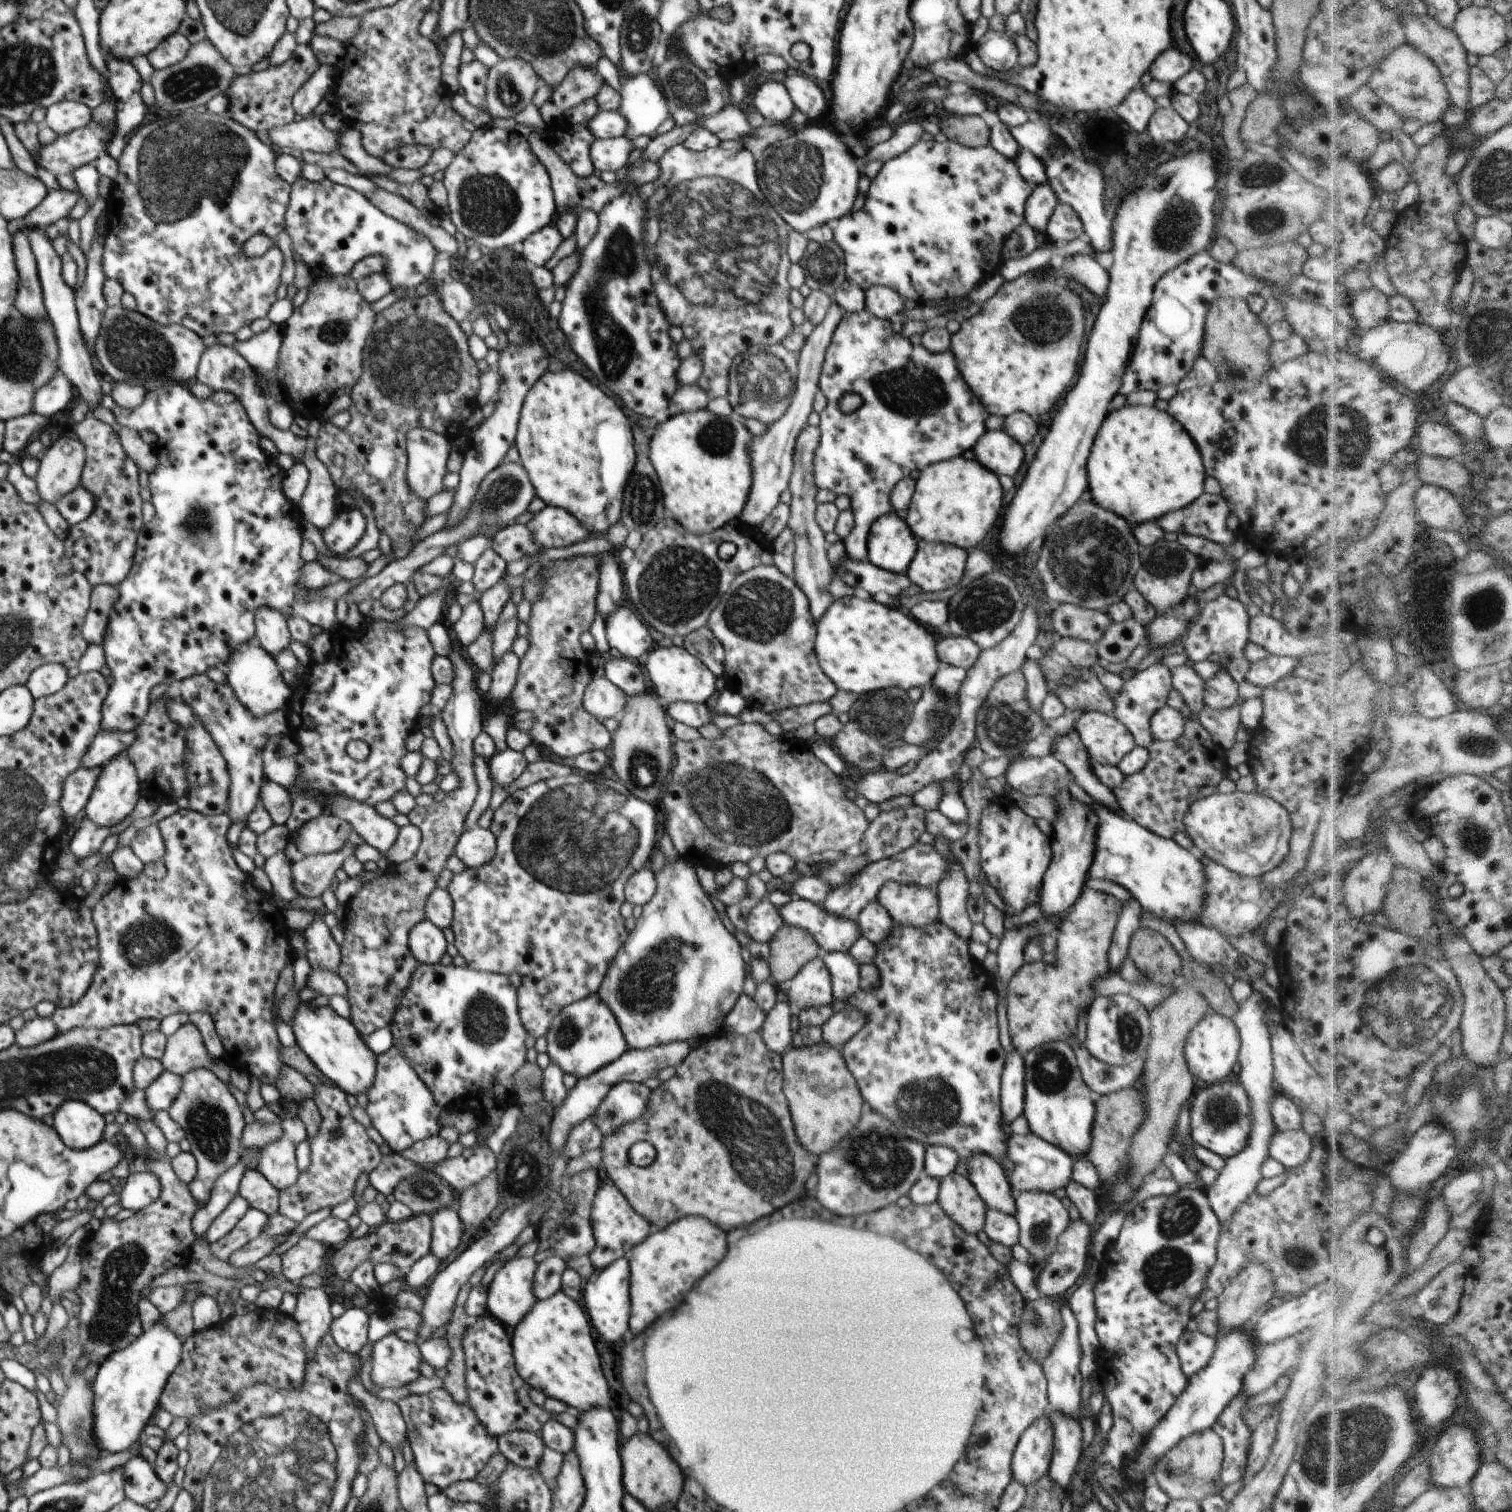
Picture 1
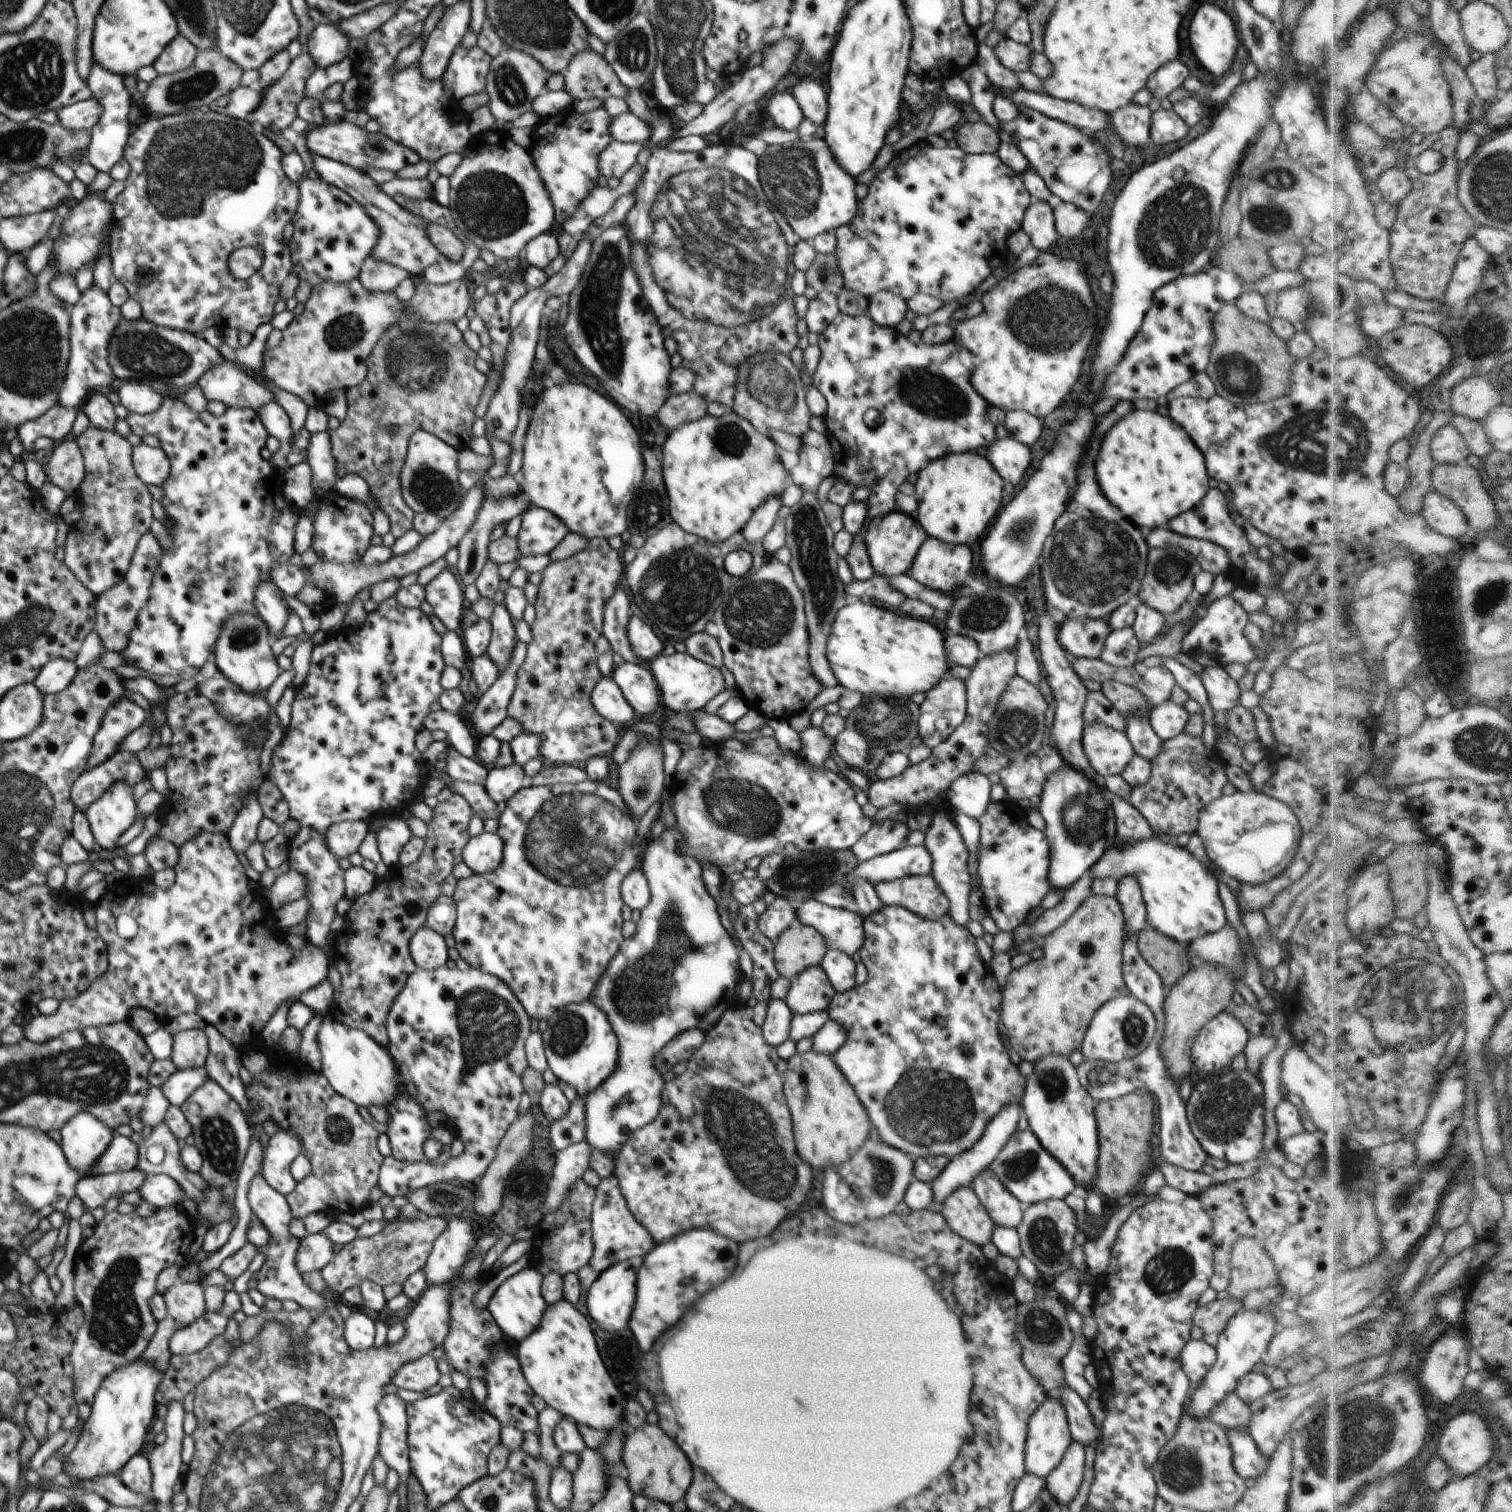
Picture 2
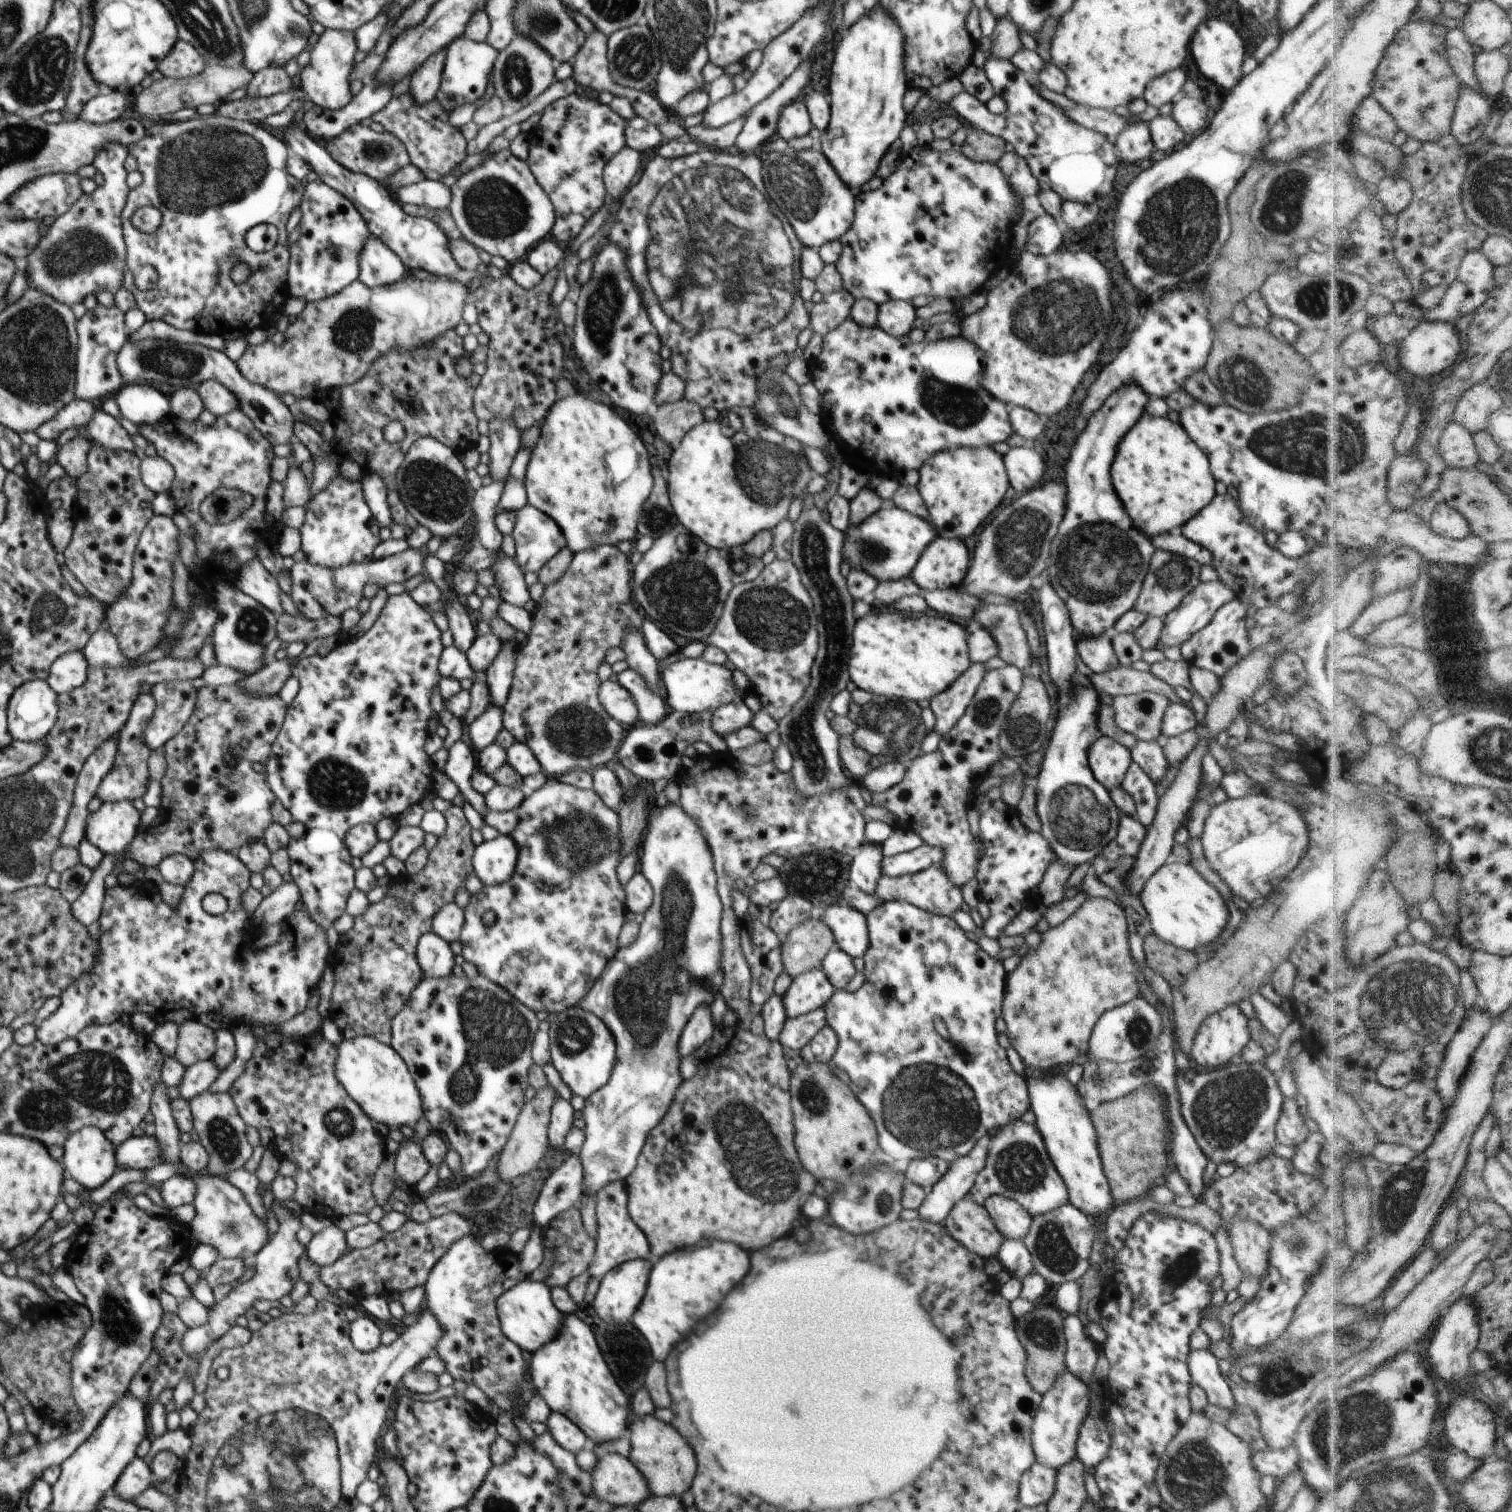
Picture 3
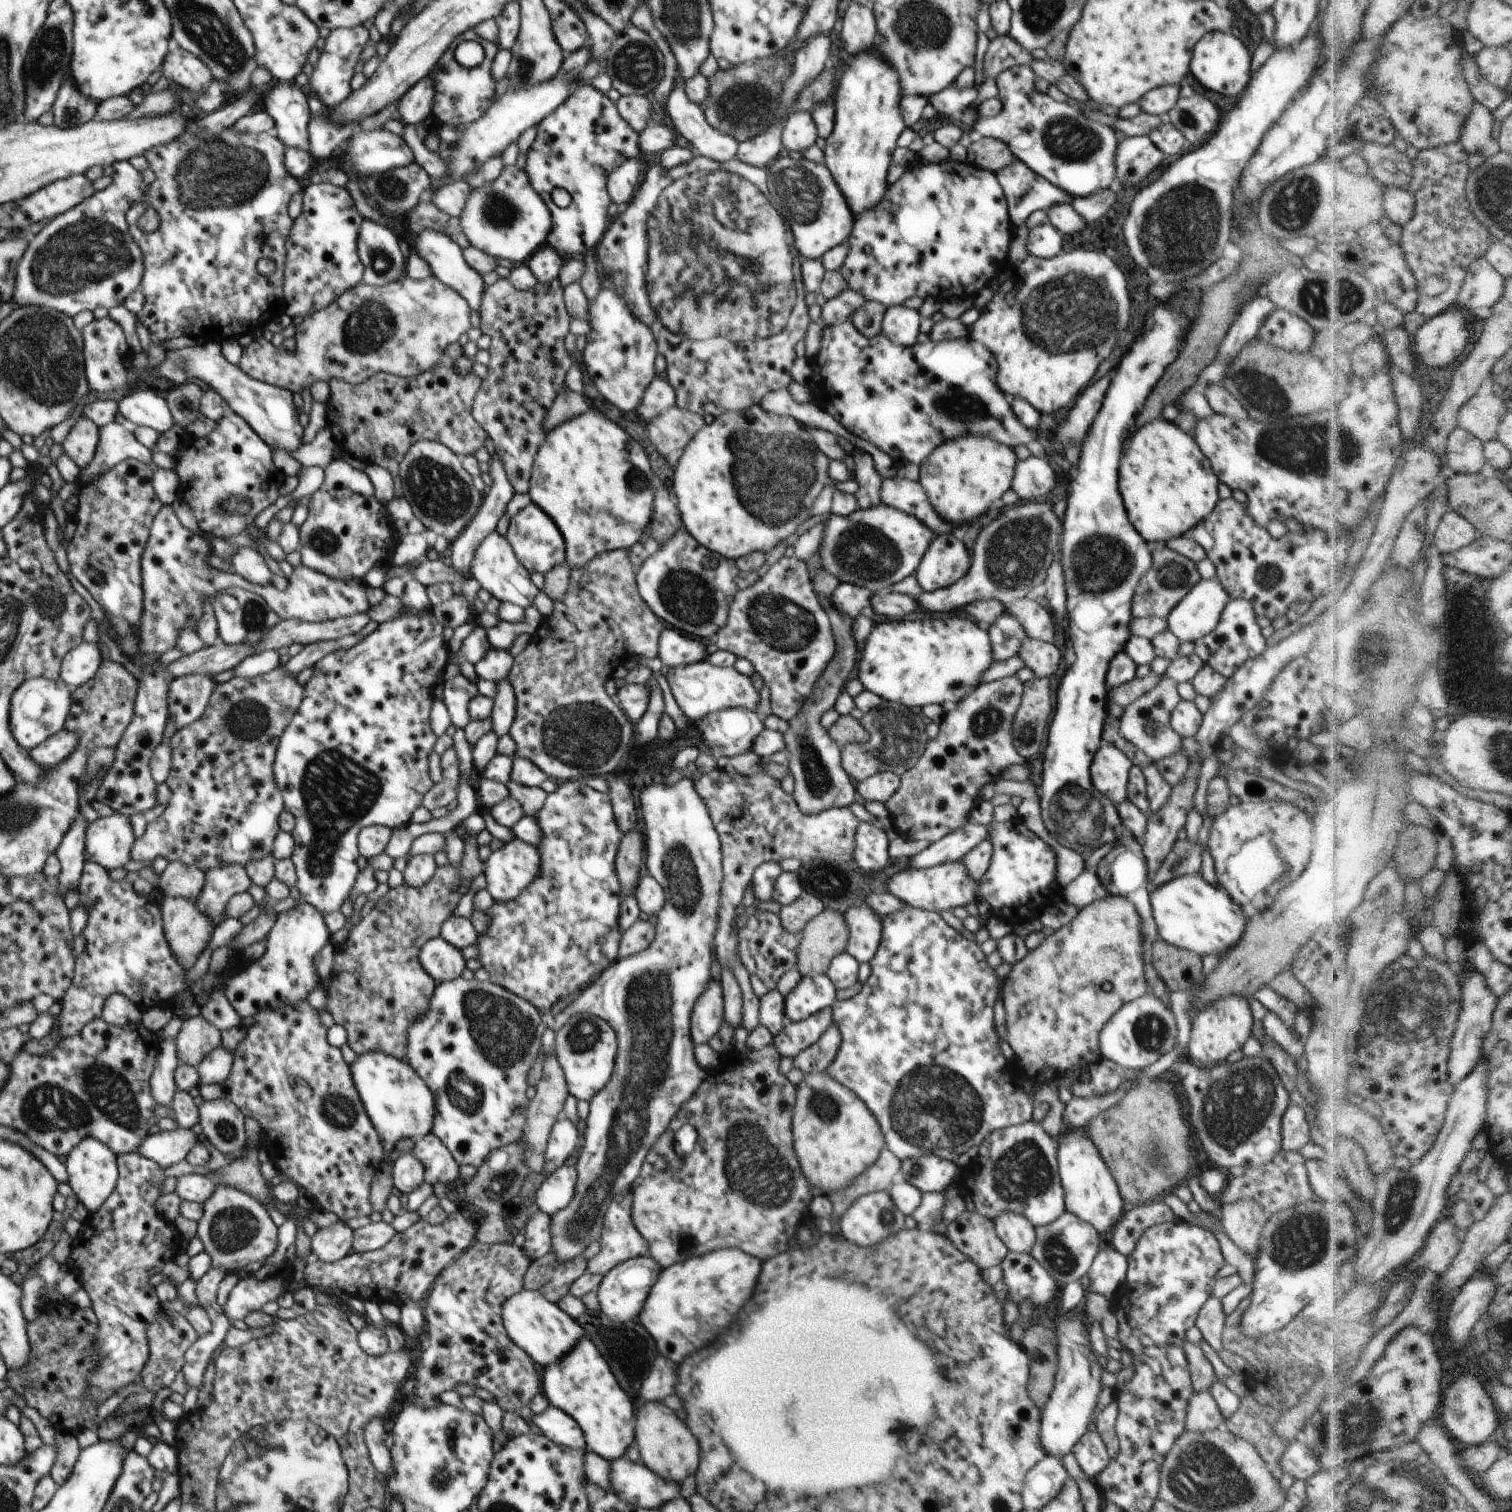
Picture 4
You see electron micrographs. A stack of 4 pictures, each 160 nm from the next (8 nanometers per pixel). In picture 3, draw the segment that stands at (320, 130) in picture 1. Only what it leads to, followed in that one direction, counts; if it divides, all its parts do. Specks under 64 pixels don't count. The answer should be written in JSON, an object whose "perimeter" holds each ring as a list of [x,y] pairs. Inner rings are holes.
{"perimeter":[[[360,124],[352,125],[348,130],[322,144],[341,167],[351,170],[353,173],[364,173],[379,183],[388,180],[395,172],[411,163],[404,143],[396,136],[386,131],[375,132],[370,127]]]}

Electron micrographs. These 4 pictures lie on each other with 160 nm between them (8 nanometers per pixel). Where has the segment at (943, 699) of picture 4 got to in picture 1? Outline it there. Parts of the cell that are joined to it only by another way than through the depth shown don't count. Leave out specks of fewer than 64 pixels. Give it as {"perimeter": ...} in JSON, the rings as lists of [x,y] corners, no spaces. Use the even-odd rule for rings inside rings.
{"perimeter":[[[852,595],[836,599],[816,622],[816,626],[815,656],[824,674],[843,691],[863,695],[880,689],[899,688],[906,692],[916,686],[924,689],[933,681],[941,663],[933,631],[897,609],[882,605],[872,598],[864,600]]]}

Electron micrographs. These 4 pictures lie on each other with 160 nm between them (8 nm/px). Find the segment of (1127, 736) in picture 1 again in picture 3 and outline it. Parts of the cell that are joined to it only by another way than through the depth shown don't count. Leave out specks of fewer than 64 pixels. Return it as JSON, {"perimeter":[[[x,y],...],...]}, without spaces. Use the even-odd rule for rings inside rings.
{"perimeter":[[[1104,735],[1089,746],[1088,760],[1094,778],[1109,791],[1121,786],[1128,767],[1133,763],[1128,748]]]}

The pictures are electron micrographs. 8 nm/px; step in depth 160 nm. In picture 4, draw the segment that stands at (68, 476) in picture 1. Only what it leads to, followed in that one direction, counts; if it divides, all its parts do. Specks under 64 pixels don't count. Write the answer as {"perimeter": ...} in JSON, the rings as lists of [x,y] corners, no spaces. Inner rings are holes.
{"perimeter":[[[80,417],[63,441],[65,452],[82,470],[95,455],[99,426],[88,417]]]}

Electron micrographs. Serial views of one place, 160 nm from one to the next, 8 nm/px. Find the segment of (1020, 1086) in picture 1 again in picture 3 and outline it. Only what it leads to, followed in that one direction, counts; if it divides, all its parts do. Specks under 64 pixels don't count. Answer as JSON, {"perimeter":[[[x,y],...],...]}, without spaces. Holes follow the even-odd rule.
{"perimeter":[[[1000,1129],[991,1131],[978,1141],[967,1155],[949,1163],[944,1176],[929,1191],[926,1190],[925,1199],[917,1208],[920,1219],[942,1224],[952,1207],[960,1199],[968,1197],[977,1174],[984,1168],[988,1156],[988,1140],[996,1131],[1000,1132]]]}

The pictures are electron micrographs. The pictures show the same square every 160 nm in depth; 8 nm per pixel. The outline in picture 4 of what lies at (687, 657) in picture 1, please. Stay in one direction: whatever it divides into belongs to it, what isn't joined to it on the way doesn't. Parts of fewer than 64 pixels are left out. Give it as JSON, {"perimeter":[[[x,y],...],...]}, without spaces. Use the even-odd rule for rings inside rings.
{"perimeter":[[[708,659],[683,667],[669,668],[665,675],[673,697],[691,723],[703,719],[707,714],[730,707],[742,707],[756,712],[760,704],[760,693],[752,679],[736,667],[717,667]]]}

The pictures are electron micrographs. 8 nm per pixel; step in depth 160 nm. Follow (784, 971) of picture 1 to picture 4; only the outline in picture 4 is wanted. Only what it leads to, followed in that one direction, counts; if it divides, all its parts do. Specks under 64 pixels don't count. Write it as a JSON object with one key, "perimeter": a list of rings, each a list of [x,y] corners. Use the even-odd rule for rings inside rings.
{"perimeter":[[[826,908],[808,921],[799,936],[797,969],[801,975],[826,975],[832,959],[847,947],[849,928],[845,914]]]}

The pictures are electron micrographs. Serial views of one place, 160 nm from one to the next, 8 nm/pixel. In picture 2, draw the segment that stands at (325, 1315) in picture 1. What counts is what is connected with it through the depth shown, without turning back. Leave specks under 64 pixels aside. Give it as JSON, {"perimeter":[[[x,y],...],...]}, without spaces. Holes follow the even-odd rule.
{"perimeter":[[[260,1174],[251,1180],[247,1197],[254,1216],[266,1225],[271,1236],[269,1243],[264,1247],[266,1260],[258,1271],[258,1279],[254,1284],[263,1295],[297,1302],[316,1318],[326,1308],[327,1301],[322,1295],[306,1286],[298,1270],[295,1258],[301,1239],[290,1232],[289,1226],[294,1218],[286,1197],[274,1190]]]}

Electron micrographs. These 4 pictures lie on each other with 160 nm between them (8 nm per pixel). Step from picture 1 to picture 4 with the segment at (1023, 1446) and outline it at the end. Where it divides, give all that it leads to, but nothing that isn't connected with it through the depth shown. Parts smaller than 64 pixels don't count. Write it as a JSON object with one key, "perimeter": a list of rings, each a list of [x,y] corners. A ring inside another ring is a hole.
{"perimeter":[[[1068,1311],[1061,1315],[1056,1324],[1058,1366],[1055,1385],[1048,1402],[1041,1410],[1040,1438],[1046,1454],[1062,1458],[1073,1449],[1081,1436],[1088,1430],[1098,1395],[1104,1386],[1100,1383],[1102,1366],[1098,1363],[1095,1350],[1090,1344],[1089,1330],[1082,1321],[1082,1313]]]}

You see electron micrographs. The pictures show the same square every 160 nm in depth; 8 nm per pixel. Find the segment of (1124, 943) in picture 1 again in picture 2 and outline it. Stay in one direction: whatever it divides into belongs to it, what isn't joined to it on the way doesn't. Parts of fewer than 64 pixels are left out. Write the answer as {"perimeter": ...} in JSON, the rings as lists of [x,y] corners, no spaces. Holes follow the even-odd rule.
{"perimeter":[[[1124,876],[1118,882],[1116,896],[1124,916],[1124,936],[1140,934],[1147,924],[1147,909],[1138,880],[1134,876]]]}

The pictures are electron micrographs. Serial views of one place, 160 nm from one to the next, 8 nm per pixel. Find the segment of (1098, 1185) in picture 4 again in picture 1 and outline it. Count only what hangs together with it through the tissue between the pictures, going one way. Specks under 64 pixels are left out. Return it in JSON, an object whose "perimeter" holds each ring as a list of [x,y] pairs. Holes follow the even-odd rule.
{"perimeter":[[[1064,1041],[1047,1042],[1029,1050],[1024,1057],[1025,1064],[1025,1099],[1024,1118],[1028,1120],[1031,1131],[1046,1142],[1060,1147],[1072,1158],[1086,1155],[1090,1150],[1092,1125],[1095,1119],[1095,1102],[1090,1097],[1091,1090],[1083,1081],[1074,1049]]]}

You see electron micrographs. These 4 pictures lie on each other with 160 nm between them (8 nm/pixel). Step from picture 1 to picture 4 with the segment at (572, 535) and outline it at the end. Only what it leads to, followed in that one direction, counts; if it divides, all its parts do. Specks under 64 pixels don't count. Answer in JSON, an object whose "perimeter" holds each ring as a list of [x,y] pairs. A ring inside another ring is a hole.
{"perimeter":[[[532,502],[518,511],[511,519],[506,538],[512,545],[517,559],[529,573],[546,574],[555,566],[565,562],[564,537],[556,523],[536,503]]]}

